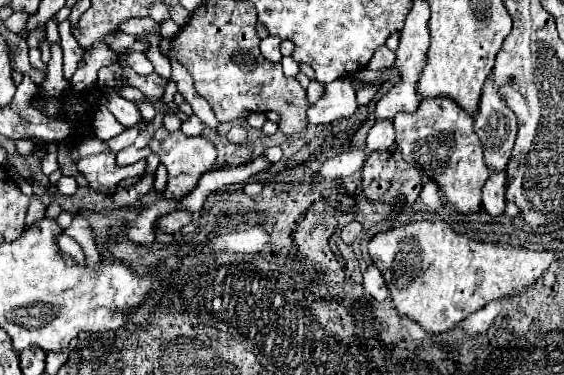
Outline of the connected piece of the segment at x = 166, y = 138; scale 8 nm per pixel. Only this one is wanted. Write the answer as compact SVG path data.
M161 126L153 134L153 138L149 140L149 148L161 158L161 164L167 168L167 186L163 190L163 196L173 202L181 202L181 198L197 186L197 180L205 172L213 170L217 162L217 148L213 146L213 142L203 136L185 136L181 130L167 132L165 126Z

